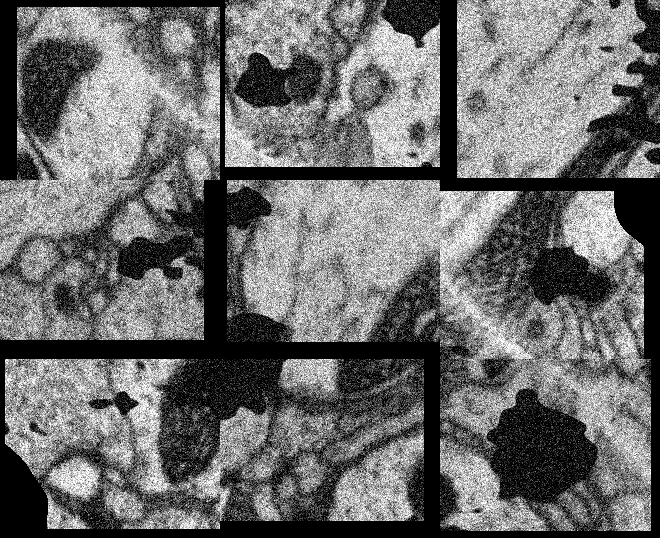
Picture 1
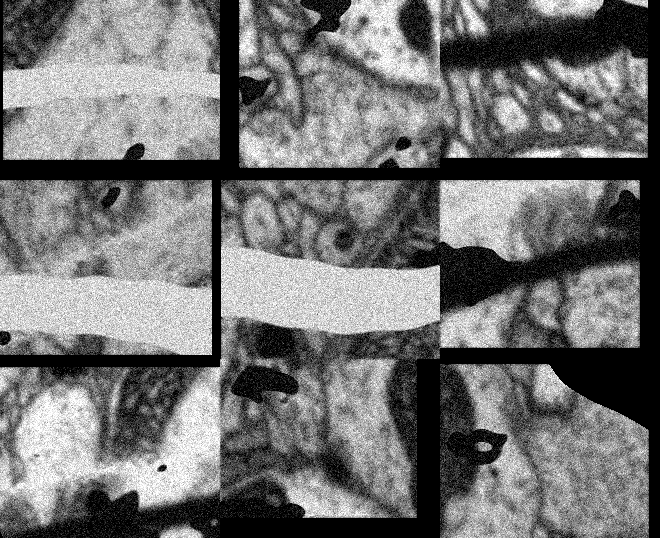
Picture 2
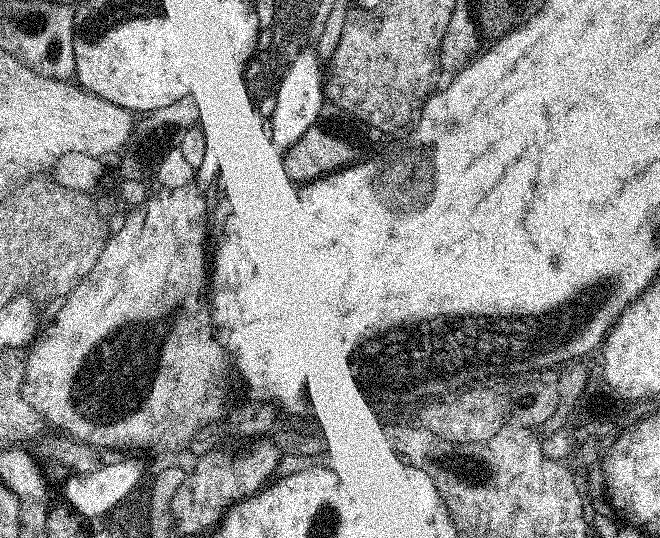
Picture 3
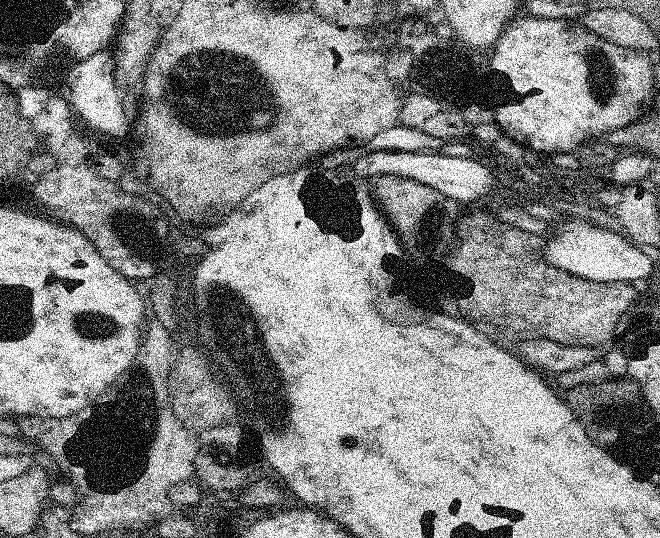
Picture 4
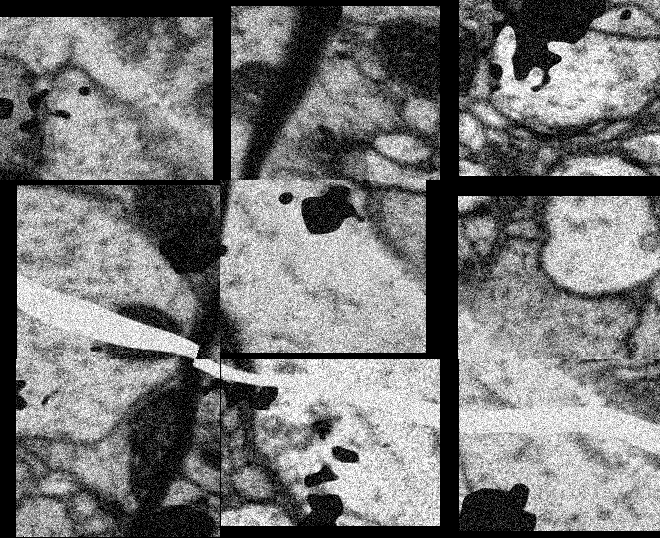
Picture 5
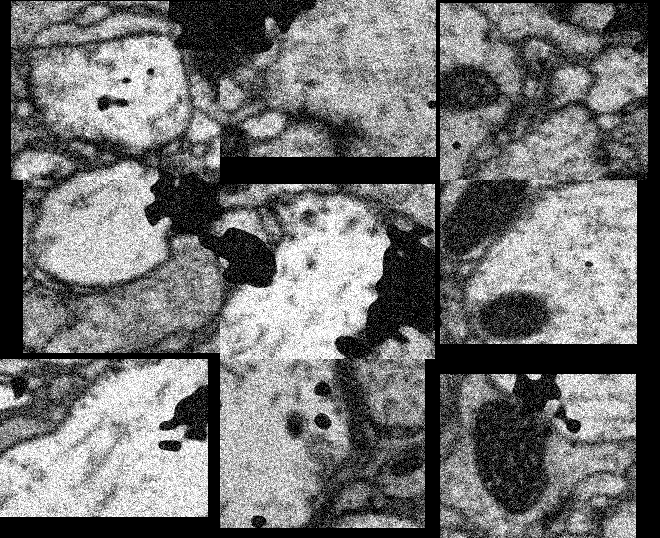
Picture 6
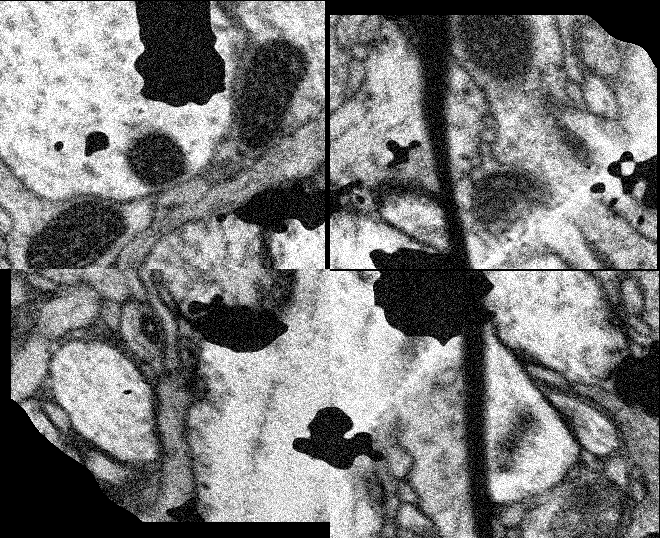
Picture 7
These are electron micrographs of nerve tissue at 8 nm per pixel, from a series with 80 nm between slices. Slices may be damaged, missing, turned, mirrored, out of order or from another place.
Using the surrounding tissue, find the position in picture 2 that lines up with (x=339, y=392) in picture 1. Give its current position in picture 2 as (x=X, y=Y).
(x=279, y=469)

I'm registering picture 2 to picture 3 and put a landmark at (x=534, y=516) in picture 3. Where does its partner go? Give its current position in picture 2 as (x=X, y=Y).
(x=280, y=140)

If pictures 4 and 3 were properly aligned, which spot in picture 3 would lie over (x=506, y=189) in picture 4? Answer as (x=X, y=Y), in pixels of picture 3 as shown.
(x=301, y=71)

